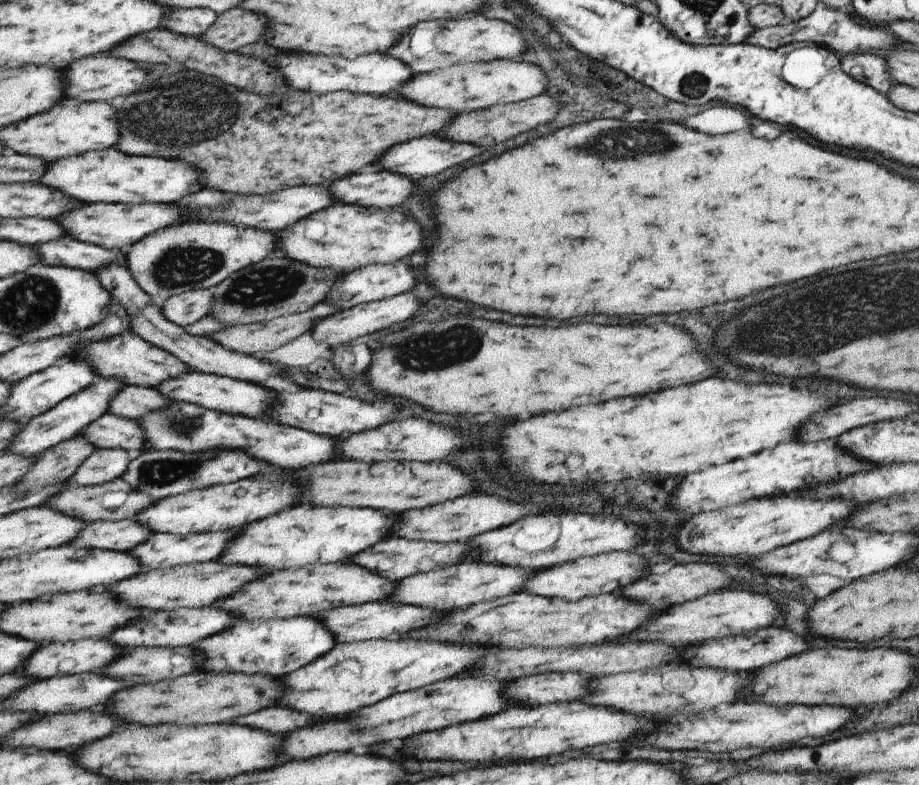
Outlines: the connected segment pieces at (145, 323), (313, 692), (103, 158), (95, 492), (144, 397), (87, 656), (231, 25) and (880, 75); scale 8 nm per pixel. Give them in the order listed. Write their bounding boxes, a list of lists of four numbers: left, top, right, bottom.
[[93,263,279,383],[277,638,491,716],[35,147,203,205],[43,477,152,523],[107,385,173,421],[23,639,124,678],[199,7,265,52],[839,53,895,95]]

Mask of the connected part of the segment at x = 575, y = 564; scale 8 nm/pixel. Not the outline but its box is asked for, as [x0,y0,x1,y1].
[522,551,649,601]

